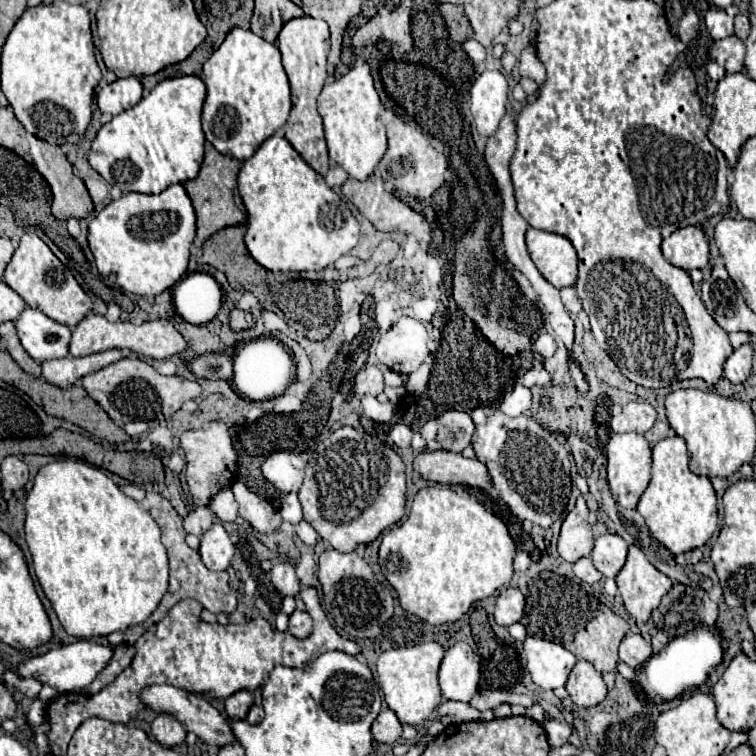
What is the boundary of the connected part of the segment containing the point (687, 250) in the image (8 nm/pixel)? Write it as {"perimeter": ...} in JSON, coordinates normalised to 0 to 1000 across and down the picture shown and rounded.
{"perimeter":[[[918,298],[894,303],[886,313],[881,313],[876,319],[876,335],[889,351],[905,358],[931,356],[939,345],[937,316],[931,306]]]}

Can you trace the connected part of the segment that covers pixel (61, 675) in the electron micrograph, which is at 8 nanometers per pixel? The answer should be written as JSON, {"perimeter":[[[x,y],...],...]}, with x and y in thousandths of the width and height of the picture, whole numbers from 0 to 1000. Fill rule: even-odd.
{"perimeter":[[[101,848],[101,851],[85,853],[79,858],[69,858],[58,866],[40,869],[37,874],[32,874],[24,882],[24,893],[26,896],[48,896],[56,906],[66,906],[77,917],[101,917],[127,898],[127,893],[143,880],[146,869],[148,869],[146,856],[135,856],[135,853],[127,853],[119,848]]]}

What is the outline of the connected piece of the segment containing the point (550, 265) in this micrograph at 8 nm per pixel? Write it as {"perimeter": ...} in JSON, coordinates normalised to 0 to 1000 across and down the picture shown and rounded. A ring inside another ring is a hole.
{"perimeter":[[[701,300],[696,306],[696,327],[709,348],[709,356],[733,380],[754,380],[762,374],[765,343],[754,316]]]}

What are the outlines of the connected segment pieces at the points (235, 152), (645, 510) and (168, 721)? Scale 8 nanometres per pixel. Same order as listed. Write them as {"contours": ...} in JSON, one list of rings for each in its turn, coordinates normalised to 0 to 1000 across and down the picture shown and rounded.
{"contours":[[[[310,36],[299,46],[296,57],[270,83],[267,97],[270,97],[267,107],[275,115],[275,126],[272,126],[270,144],[267,144],[267,168],[270,168],[272,184],[294,205],[302,205],[317,213],[331,210],[336,200],[344,194],[344,189],[352,187],[357,179],[362,179],[381,160],[381,152],[384,152],[384,112],[381,112],[381,102],[370,81],[368,62],[336,46],[333,41]]],[[[902,578],[873,581],[862,591],[862,636],[849,652],[844,679],[852,684],[860,705],[870,713],[889,734],[907,731],[931,718],[950,700],[950,663],[944,644],[937,631],[918,628],[910,620],[910,599]]],[[[220,943],[209,946],[209,948],[201,954],[198,967],[201,967],[204,978],[206,978],[212,985],[217,985],[217,988],[233,988],[233,985],[238,985],[238,983],[246,978],[246,964],[243,964],[243,959],[241,959],[233,948],[220,946]]]]}

